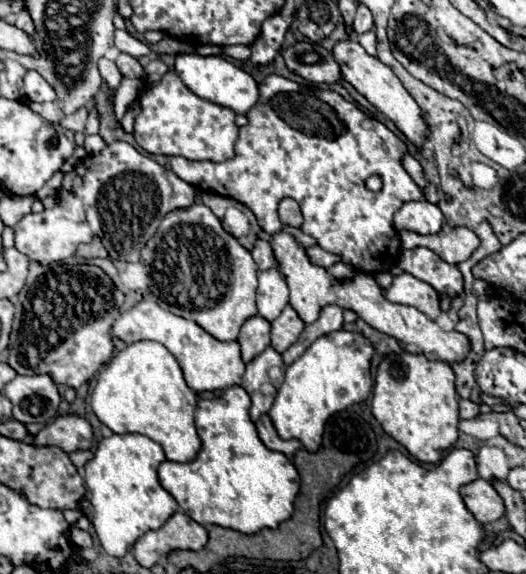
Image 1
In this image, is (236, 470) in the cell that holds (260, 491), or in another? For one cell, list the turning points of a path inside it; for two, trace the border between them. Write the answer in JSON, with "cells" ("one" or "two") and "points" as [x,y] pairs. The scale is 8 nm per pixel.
{"cells":"one","points":[[253,474]]}

